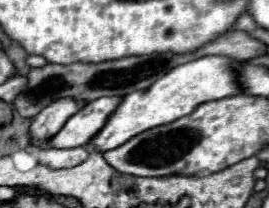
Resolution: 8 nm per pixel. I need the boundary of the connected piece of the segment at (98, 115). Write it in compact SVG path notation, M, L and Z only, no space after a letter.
M105 96L97 98L89 104L85 104L77 114L73 114L67 124L61 128L53 140L49 140L49 146L53 148L77 148L85 146L89 140L93 140L105 126L105 122L111 118L111 114L117 110L117 106L123 102L125 96Z

